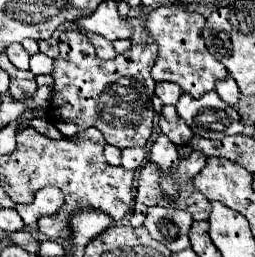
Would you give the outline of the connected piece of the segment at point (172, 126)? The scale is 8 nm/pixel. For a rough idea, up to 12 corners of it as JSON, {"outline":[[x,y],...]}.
{"outline":[[163,106],[161,132],[177,146],[195,136],[175,106]]}

